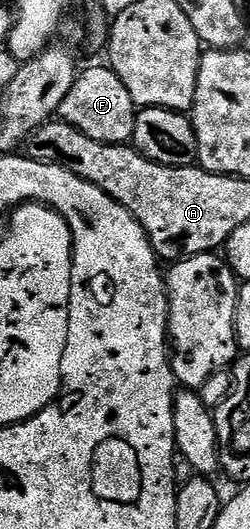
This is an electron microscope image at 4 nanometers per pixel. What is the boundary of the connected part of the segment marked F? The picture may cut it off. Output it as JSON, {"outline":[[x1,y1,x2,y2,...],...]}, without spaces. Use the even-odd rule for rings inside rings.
{"outline":[[110,66,91,67,88,71,80,70,75,77,73,89,61,101,58,118,62,122,73,125,73,129,81,129,85,137,93,137,93,141,102,143,130,144,135,138,135,116,137,108,133,97,129,97,129,89,117,77]]}

